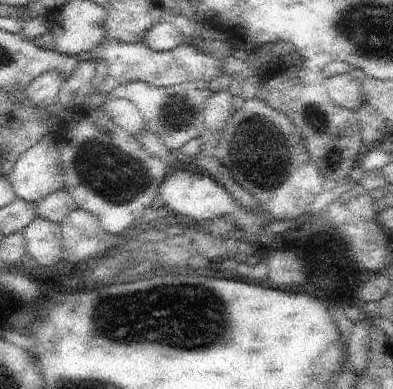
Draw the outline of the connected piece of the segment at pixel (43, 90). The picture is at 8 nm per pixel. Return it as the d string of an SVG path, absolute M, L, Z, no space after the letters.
M47 71L24 90L27 100L31 106L46 110L47 106L58 101L58 94L65 81L59 71Z

